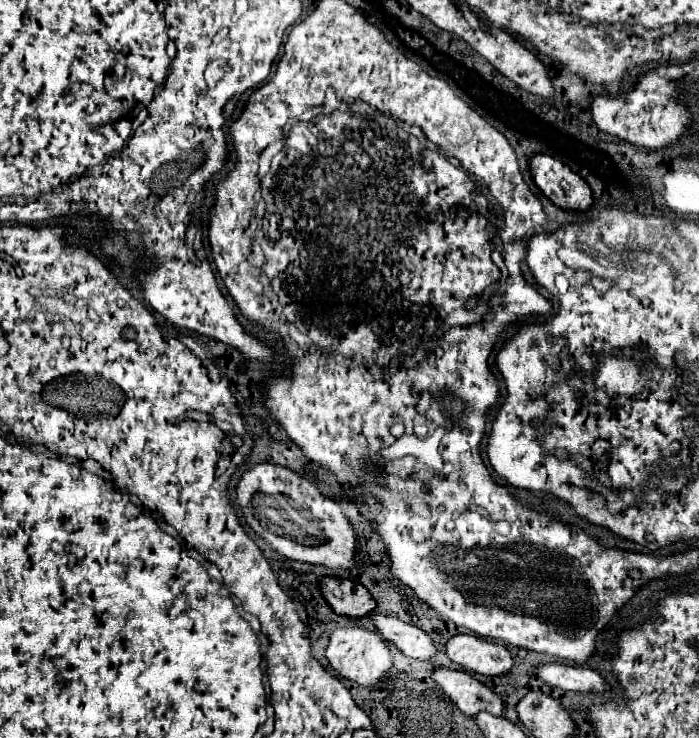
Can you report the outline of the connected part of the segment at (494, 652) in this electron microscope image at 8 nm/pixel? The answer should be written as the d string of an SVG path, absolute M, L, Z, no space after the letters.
M458 634L446 642L446 654L468 672L484 676L506 676L512 668L512 656L502 644L478 636Z

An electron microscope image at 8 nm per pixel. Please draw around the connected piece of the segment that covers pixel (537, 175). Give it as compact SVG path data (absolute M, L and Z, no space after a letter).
M536 154L528 160L534 184L550 198L556 206L564 210L588 210L592 204L592 190L580 176L576 176L560 160Z

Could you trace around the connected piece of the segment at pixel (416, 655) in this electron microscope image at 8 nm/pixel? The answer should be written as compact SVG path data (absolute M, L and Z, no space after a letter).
M370 614L372 622L376 624L376 628L380 630L382 638L390 644L394 644L396 648L400 648L408 658L420 660L420 662L432 662L436 656L436 646L432 642L432 638L422 632L420 628L406 624L398 618L392 616L382 616L382 614Z

